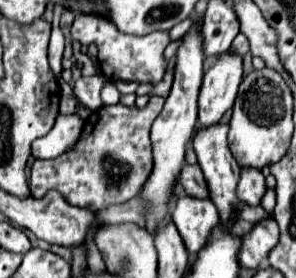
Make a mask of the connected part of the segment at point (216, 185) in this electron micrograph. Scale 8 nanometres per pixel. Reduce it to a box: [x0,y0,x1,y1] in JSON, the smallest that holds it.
[193,125,265,223]

